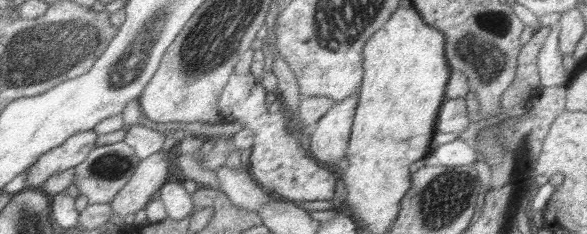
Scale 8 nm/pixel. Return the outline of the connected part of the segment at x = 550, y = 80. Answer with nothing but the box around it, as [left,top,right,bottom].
[538,24,570,86]

